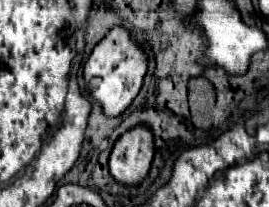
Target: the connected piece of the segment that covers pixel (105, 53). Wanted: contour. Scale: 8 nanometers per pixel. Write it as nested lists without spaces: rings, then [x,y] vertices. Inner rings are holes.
[[[112,29],[92,51],[84,65],[84,81],[88,81],[90,95],[100,103],[106,117],[122,115],[142,87],[142,79],[146,75],[146,55],[144,51],[130,39],[126,29]]]

